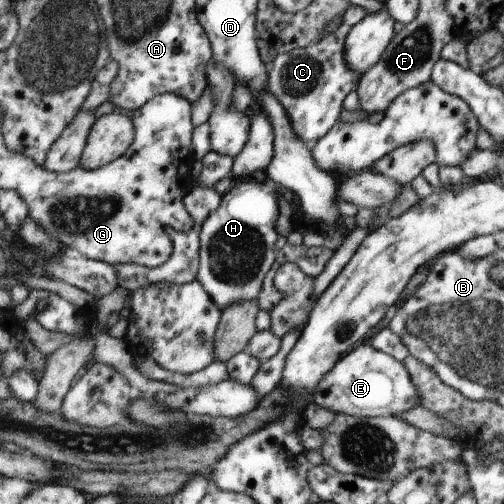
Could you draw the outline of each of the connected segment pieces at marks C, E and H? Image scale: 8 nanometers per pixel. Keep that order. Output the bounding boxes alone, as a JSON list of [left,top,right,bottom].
[[267,5,366,146],[313,343,420,417],[198,177,279,309]]

